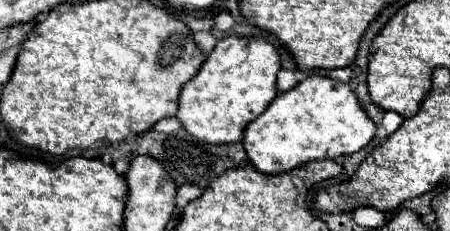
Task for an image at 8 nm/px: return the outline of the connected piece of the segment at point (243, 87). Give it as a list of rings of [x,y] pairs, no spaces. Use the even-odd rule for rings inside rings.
[[[224,37],[206,57],[200,71],[182,87],[176,119],[188,135],[208,143],[238,143],[244,127],[278,95],[276,73],[280,57],[272,43],[260,37]]]

